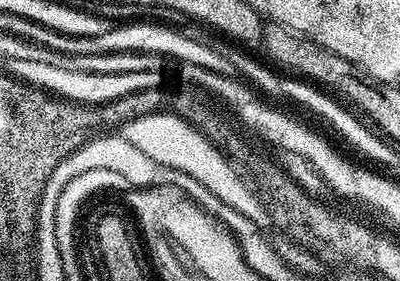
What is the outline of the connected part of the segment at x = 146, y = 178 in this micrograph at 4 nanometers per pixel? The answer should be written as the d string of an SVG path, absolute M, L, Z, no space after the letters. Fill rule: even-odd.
M111 132L94 138L90 142L85 142L80 148L76 148L56 168L52 168L52 174L42 189L42 195L38 201L38 217L42 220L53 219L56 210L56 200L60 198L60 192L64 192L68 180L80 176L80 172L92 172L96 168L108 168L108 172L120 172L124 176L127 187L136 186L139 190L147 188L167 188L174 187L193 202L195 205L202 207L213 219L217 220L223 227L230 228L230 212L232 207L224 204L215 194L210 194L208 188L200 188L198 180L192 180L188 172L180 172L174 168L168 168L168 164L160 164L157 160L152 160L152 156L147 156L145 152L140 152L133 144L128 144L117 133Z

